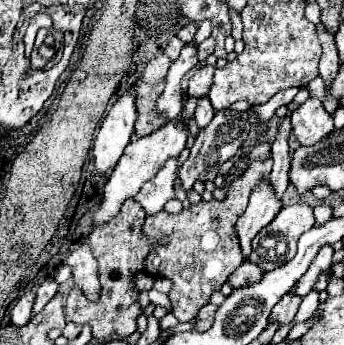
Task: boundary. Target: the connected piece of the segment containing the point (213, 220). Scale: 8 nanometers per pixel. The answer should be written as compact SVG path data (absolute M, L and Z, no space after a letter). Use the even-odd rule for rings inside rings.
M271 158L263 162L253 162L239 180L223 184L223 188L227 190L227 200L199 202L191 208L183 208L179 214L167 214L165 210L161 210L153 216L147 216L143 224L143 234L147 234L147 238L155 238L157 248L151 252L151 258L147 258L145 272L155 278L173 280L173 290L169 292L169 298L173 304L173 314L179 322L193 320L197 312L209 302L211 294L221 290L229 274L243 264L245 256L239 246L235 222L245 212L247 198L253 186L257 186L259 178L269 178L269 172ZM163 238L167 238L167 246L163 244Z

